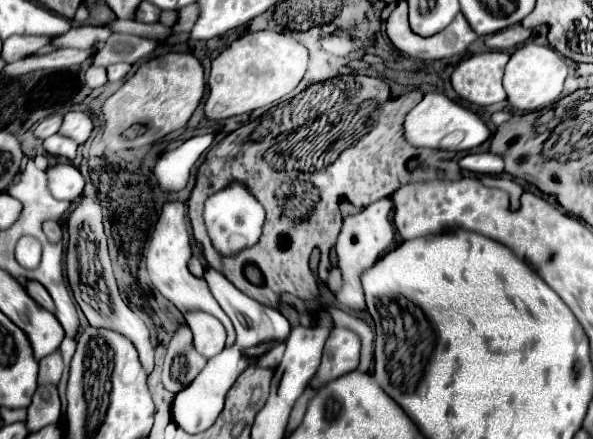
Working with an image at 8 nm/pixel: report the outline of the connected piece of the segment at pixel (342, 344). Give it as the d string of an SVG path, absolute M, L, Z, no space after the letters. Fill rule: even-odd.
M334 327L326 341L322 365L316 373L316 379L312 381L312 387L314 389L322 387L324 383L346 375L348 371L356 369L358 363L360 363L360 337L344 327Z

